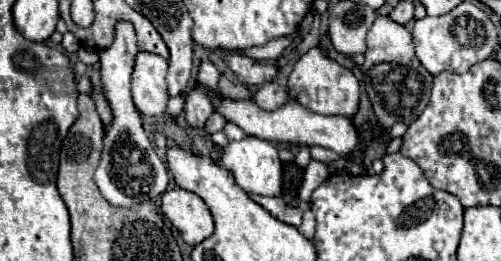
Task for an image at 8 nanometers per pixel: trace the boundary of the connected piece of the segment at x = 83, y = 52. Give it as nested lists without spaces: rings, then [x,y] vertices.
[[[80,46],[80,50],[78,50],[78,58],[80,58],[86,66],[94,66],[94,64],[98,62],[98,52],[92,50],[92,48]]]

